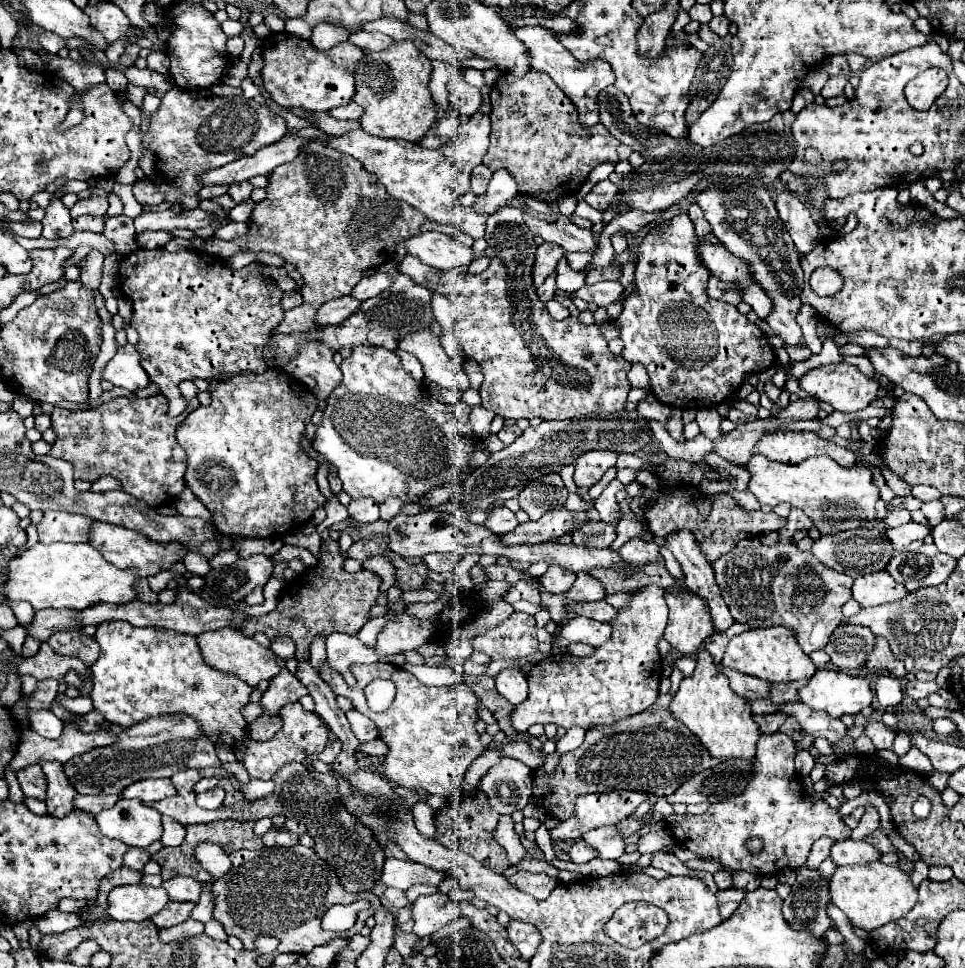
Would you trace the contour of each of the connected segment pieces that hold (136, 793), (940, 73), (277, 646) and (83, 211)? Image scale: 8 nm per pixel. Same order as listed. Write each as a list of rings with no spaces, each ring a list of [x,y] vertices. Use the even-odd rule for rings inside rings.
[[[143,779],[143,781],[137,781],[129,787],[125,787],[123,797],[141,799],[143,803],[153,803],[153,801],[173,797],[175,793],[177,793],[177,789],[173,787],[171,779]]]
[[[930,68],[911,80],[905,87],[904,93],[909,105],[917,111],[927,111],[933,101],[945,91],[947,73],[940,68]]]
[[[283,637],[283,639],[275,641],[275,643],[271,645],[271,649],[275,651],[275,655],[283,657],[285,661],[295,657],[295,643],[293,643],[293,639],[289,639],[289,637]]]
[[[87,197],[87,199],[79,199],[73,207],[71,207],[71,217],[77,219],[79,215],[93,215],[93,217],[101,217],[107,213],[107,199],[105,197]]]

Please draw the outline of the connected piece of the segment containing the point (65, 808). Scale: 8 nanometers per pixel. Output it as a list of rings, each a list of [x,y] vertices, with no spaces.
[[[43,761],[41,763],[45,777],[49,781],[47,787],[47,811],[55,817],[63,817],[69,811],[73,811],[73,797],[77,795],[77,791],[73,791],[73,787],[69,785],[69,779],[63,773],[63,765],[59,761]]]

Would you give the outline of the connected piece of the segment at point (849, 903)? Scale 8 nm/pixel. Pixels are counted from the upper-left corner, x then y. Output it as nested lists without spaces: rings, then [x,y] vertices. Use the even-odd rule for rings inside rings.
[[[881,861],[869,865],[837,867],[837,871],[831,877],[829,889],[831,889],[831,901],[849,917],[851,925],[865,931],[873,931],[877,927],[887,925],[889,921],[901,919],[917,903],[917,889],[913,887],[909,875],[905,875],[897,867],[883,865]]]

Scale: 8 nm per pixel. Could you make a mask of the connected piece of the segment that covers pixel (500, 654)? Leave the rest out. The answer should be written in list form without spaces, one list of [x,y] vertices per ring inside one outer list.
[[[513,613],[501,625],[497,625],[495,629],[473,637],[471,647],[475,651],[485,653],[491,661],[497,661],[497,659],[519,659],[519,657],[525,657],[525,655],[531,655],[531,653],[537,651],[536,632],[536,622],[533,616],[527,615],[527,613]]]

